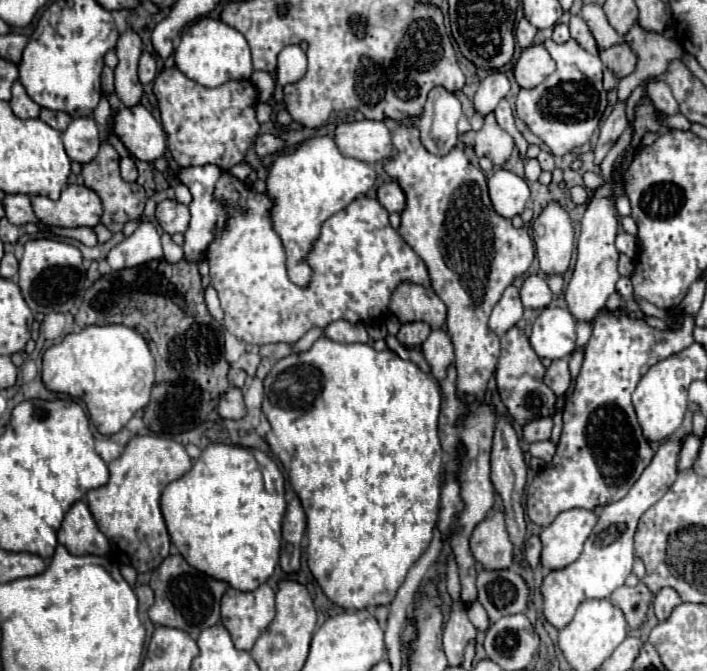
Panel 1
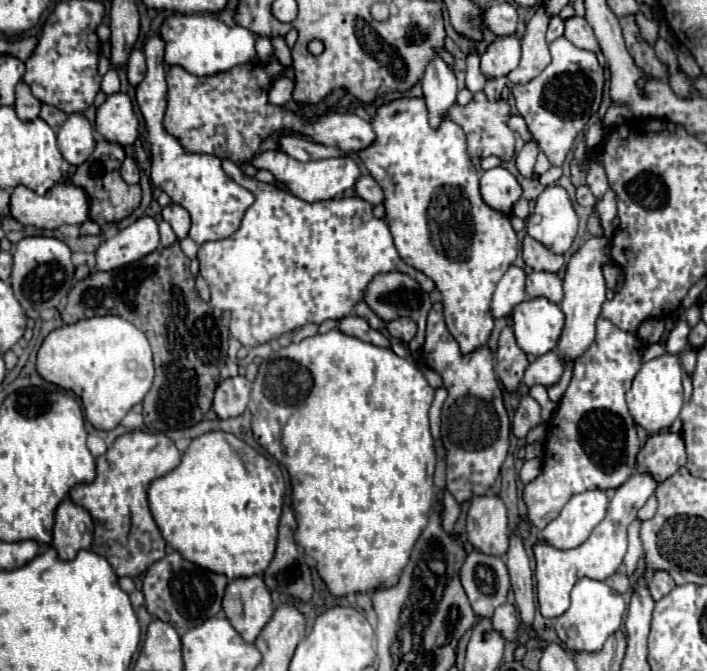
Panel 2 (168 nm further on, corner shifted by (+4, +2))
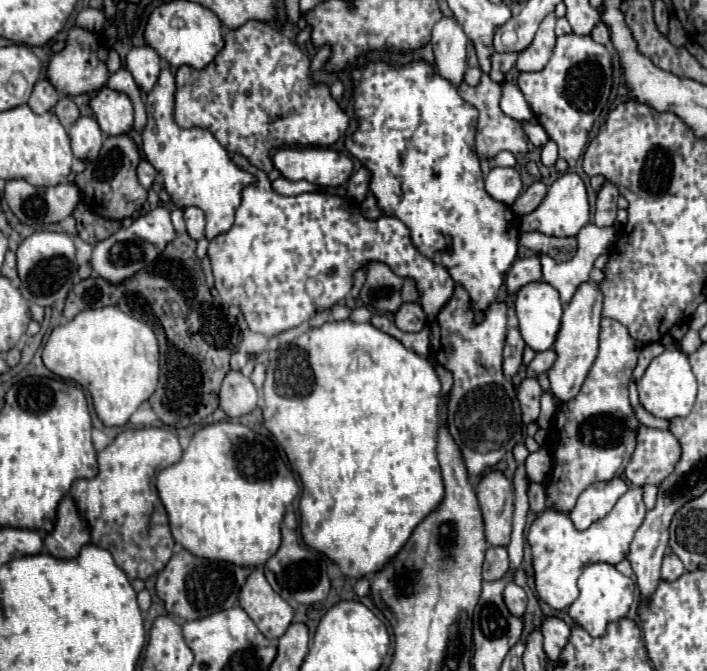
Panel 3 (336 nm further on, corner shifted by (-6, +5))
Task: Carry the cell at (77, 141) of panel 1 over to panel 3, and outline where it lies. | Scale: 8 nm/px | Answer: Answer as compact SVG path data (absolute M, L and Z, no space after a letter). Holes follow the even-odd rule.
M88 116L78 118L76 124L72 124L68 134L72 142L72 152L78 160L82 162L96 160L102 146L102 132L94 118L88 118Z

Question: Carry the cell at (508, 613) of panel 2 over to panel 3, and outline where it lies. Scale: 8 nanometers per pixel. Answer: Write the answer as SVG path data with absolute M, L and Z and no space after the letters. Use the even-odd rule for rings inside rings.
M508 582L508 586L504 588L504 602L506 602L506 608L514 616L522 618L522 614L526 610L526 592L524 592L524 588L520 588L514 582Z

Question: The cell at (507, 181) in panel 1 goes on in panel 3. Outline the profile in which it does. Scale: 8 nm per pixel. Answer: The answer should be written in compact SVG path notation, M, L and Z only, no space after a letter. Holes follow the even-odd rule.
M492 168L490 174L486 176L484 184L486 184L486 192L494 200L508 204L508 206L514 204L514 200L518 198L518 194L522 190L520 174L514 168Z

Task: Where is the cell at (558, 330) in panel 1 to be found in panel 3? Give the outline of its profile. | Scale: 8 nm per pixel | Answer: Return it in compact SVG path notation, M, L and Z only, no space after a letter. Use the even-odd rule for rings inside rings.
M528 282L518 290L514 306L524 342L536 352L552 348L562 318L562 302L556 288L548 282Z

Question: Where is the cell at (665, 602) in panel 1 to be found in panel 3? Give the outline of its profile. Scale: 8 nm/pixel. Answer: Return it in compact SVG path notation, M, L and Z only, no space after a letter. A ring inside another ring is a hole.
M676 554L664 556L662 562L662 580L676 580L684 572L684 566Z

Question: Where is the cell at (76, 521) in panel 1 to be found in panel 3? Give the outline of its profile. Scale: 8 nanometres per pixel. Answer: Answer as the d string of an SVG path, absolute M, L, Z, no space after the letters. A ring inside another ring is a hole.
M70 494L58 504L58 518L54 530L44 536L48 552L56 558L76 558L80 548L90 542L90 530L82 522Z

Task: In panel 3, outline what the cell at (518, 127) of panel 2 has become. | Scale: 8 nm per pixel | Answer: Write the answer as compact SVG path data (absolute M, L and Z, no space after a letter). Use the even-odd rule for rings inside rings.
M504 80L502 84L502 98L500 98L500 108L504 114L512 116L514 120L530 120L532 118L532 110L528 106L528 102L524 100L524 94L520 92L520 88L514 82Z

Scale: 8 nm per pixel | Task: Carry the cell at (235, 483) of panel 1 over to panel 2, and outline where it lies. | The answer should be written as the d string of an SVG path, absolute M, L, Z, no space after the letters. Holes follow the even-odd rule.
M212 431L196 437L182 455L180 465L168 475L152 481L148 489L150 511L164 541L186 561L218 575L226 575L228 579L262 575L276 551L278 521L284 503L284 479L282 473L276 473L276 467L274 461L256 453L234 435Z

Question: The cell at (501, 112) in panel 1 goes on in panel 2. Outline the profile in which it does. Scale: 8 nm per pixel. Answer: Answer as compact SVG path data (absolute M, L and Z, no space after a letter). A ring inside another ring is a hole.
M502 77L502 79L490 79L490 81L486 81L484 93L486 93L486 97L490 101L494 101L494 99L500 99L500 93L502 93L504 87L506 87L506 77Z

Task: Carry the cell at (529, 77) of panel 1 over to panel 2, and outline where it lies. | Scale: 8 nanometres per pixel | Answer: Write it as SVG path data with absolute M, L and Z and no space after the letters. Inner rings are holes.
M538 7L534 17L528 21L526 33L522 37L520 65L508 75L512 83L528 83L550 65L552 57L548 53L548 43L544 39L546 27L548 27L548 17L544 13L544 7Z

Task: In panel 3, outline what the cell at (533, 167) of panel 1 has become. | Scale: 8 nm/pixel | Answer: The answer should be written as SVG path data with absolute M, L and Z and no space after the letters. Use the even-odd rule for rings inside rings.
M528 122L528 124L522 124L522 130L524 130L524 134L532 140L532 144L536 144L536 146L544 146L544 144L548 142L548 134L544 132L542 126L532 126L532 124Z

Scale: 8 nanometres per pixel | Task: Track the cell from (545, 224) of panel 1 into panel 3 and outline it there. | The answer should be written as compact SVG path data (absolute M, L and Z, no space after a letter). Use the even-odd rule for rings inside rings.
M566 172L548 188L546 198L534 212L520 216L520 230L522 232L542 232L548 236L566 238L566 236L576 236L580 228L588 224L588 220L590 220L590 204L588 204L586 186L578 174Z

